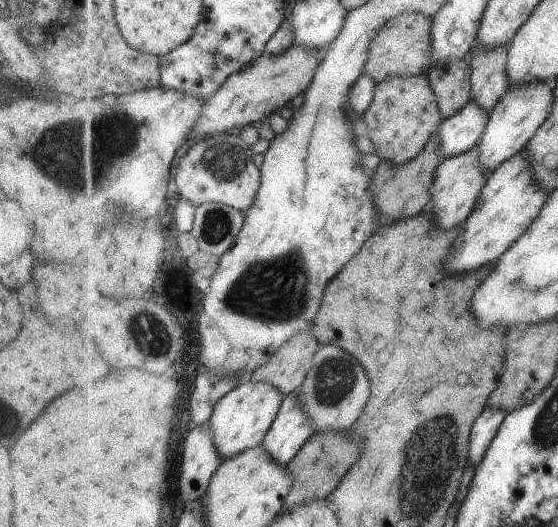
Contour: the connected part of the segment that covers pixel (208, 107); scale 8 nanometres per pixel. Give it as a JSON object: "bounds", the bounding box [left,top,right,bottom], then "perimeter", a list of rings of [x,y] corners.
{"bounds":[184,46,325,150],"perimeter":[[[291,46],[279,55],[263,54],[237,74],[231,75],[221,90],[206,99],[202,114],[188,136],[184,150],[203,138],[216,139],[218,133],[237,127],[244,129],[251,124],[260,125],[271,113],[278,113],[297,95],[305,95],[314,81],[315,72],[324,60],[325,53],[308,50],[303,46]]]}

